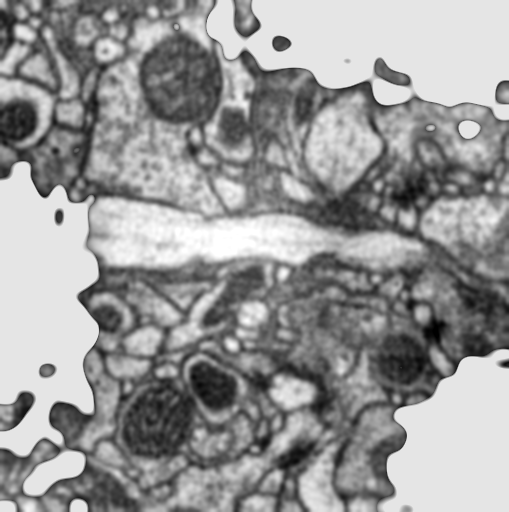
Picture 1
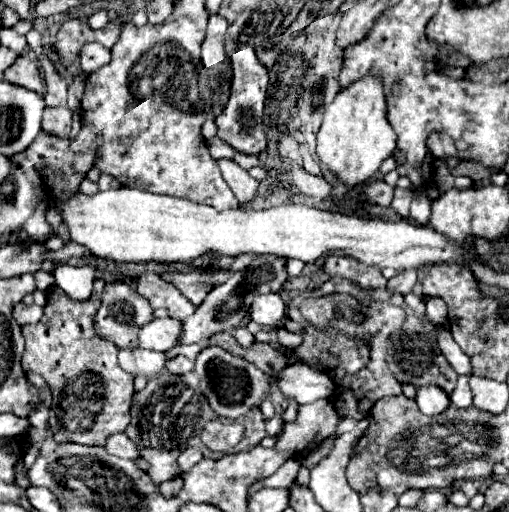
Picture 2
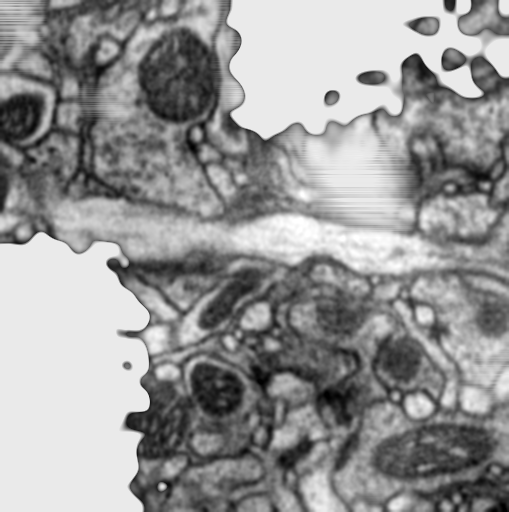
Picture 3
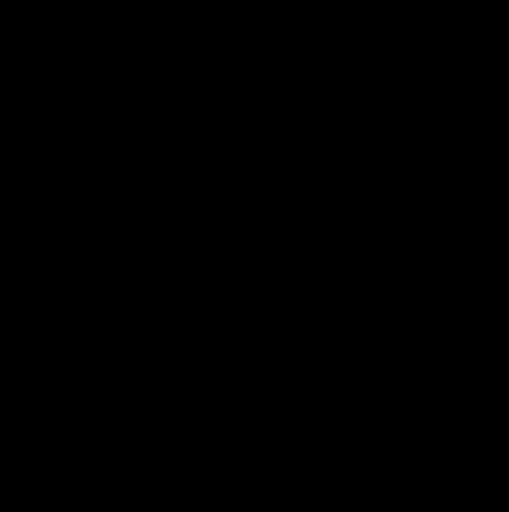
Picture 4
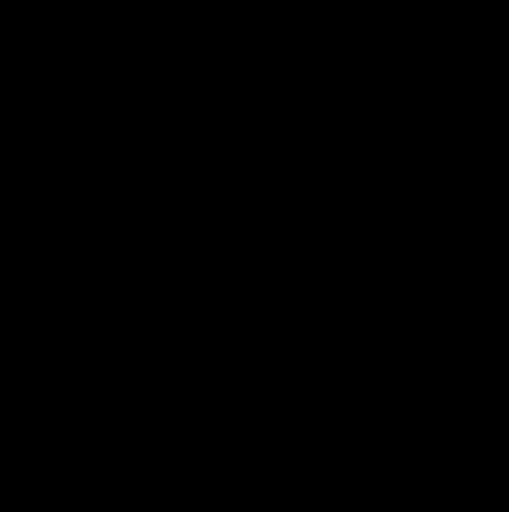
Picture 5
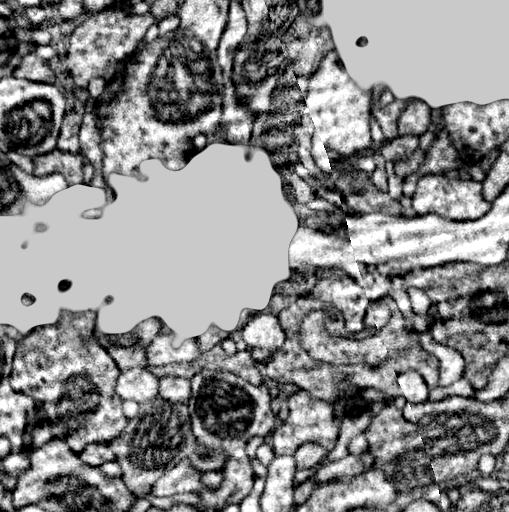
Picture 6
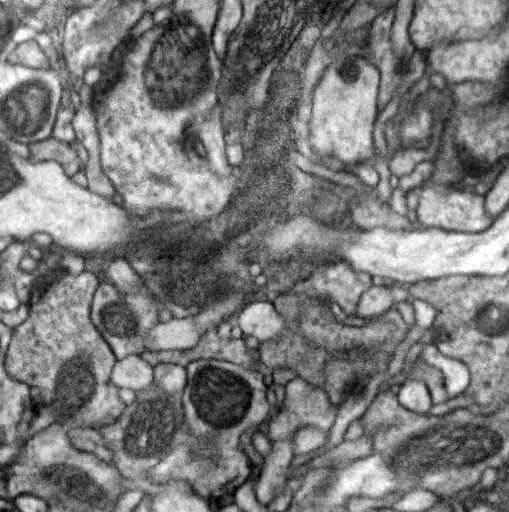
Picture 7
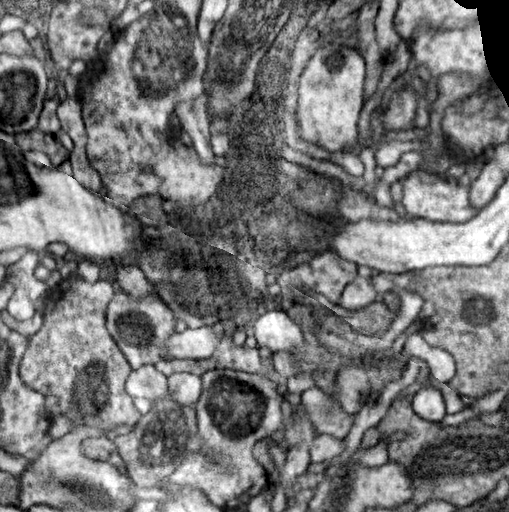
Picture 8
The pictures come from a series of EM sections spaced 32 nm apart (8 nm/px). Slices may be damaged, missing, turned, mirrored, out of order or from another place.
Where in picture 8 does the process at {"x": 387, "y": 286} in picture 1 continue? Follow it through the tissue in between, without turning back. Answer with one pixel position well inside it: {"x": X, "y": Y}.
{"x": 358, "y": 294}

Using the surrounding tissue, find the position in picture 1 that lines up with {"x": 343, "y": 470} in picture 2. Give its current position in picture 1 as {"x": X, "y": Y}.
{"x": 330, "y": 476}

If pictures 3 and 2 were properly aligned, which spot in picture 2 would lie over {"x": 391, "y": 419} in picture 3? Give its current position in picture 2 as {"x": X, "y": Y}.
{"x": 404, "y": 413}

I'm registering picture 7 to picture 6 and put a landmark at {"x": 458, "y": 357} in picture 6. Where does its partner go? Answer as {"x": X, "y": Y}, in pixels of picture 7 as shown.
{"x": 463, "y": 370}

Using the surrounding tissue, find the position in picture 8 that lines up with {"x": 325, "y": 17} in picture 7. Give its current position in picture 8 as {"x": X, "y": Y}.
{"x": 310, "y": 7}

